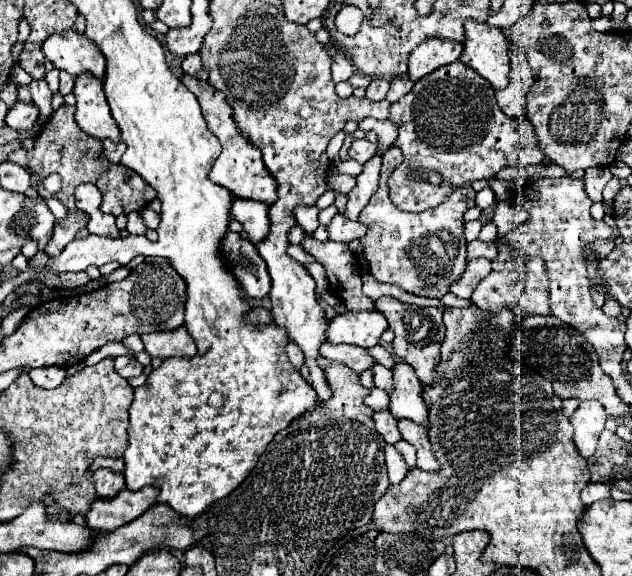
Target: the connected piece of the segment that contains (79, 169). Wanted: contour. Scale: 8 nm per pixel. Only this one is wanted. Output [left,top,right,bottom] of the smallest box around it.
[27,105,157,257]

